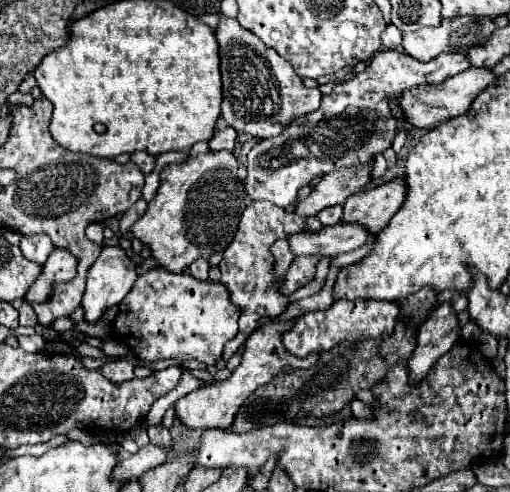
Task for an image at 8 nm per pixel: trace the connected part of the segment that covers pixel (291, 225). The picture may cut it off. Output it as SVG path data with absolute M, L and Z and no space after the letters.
M269 201L253 202L243 211L239 219L239 229L231 245L223 251L223 259L219 263L221 283L227 287L229 299L233 299L235 305L241 309L237 337L249 337L259 327L259 319L277 317L287 309L289 297L281 293L283 277L275 275L275 257L271 253L271 245L277 239L287 239L289 235L297 231L301 233L305 229L307 217L277 207Z

